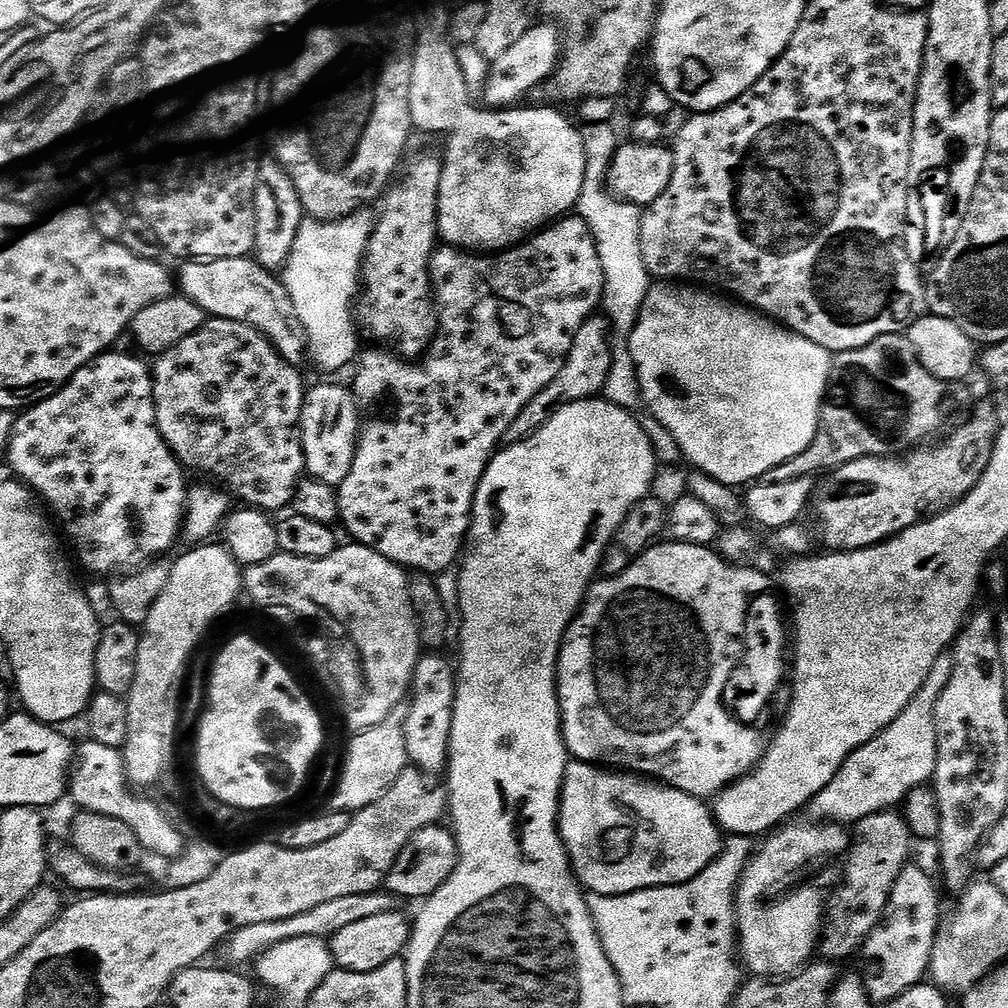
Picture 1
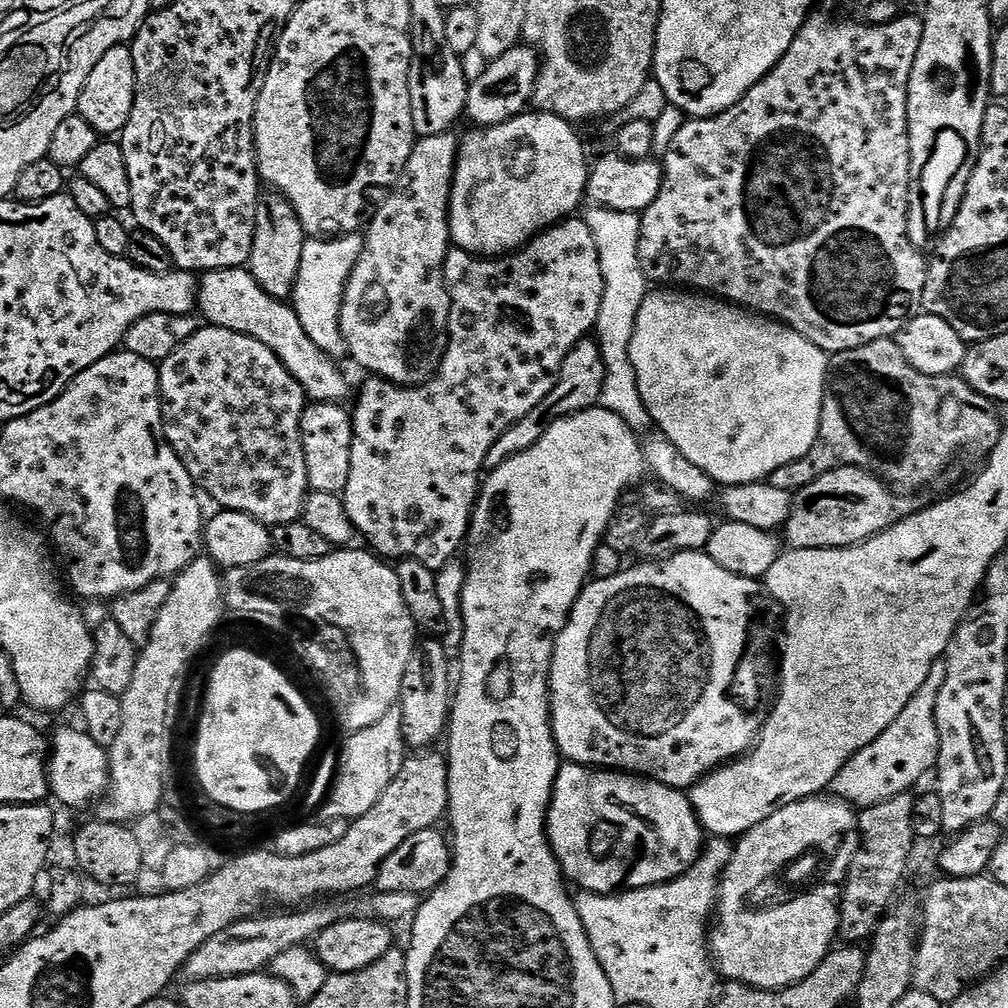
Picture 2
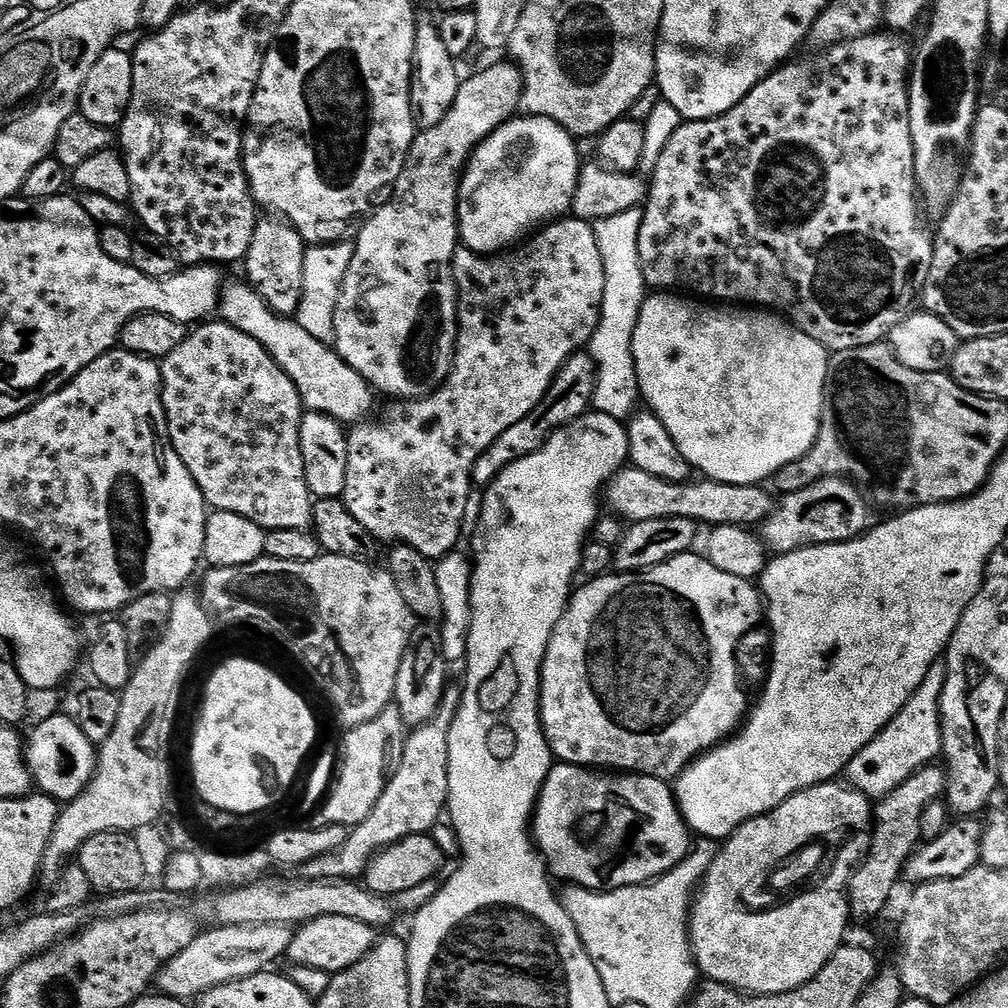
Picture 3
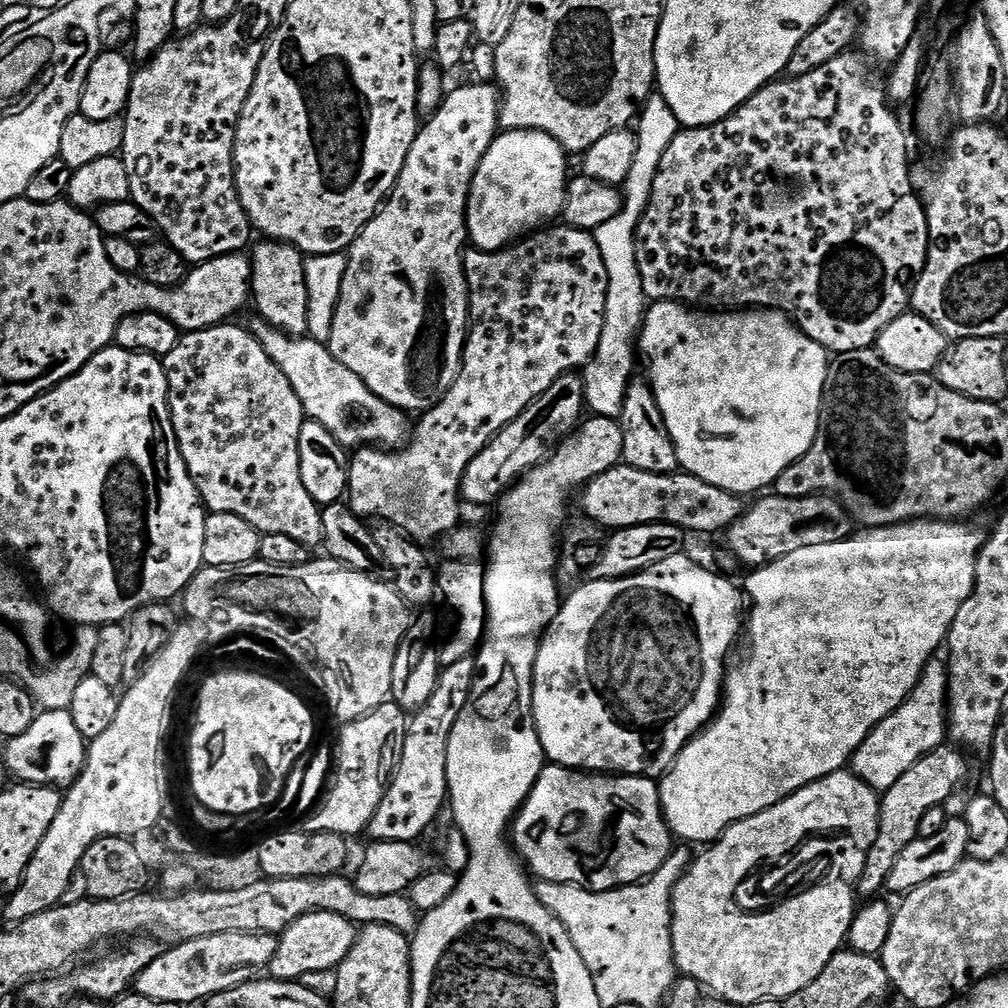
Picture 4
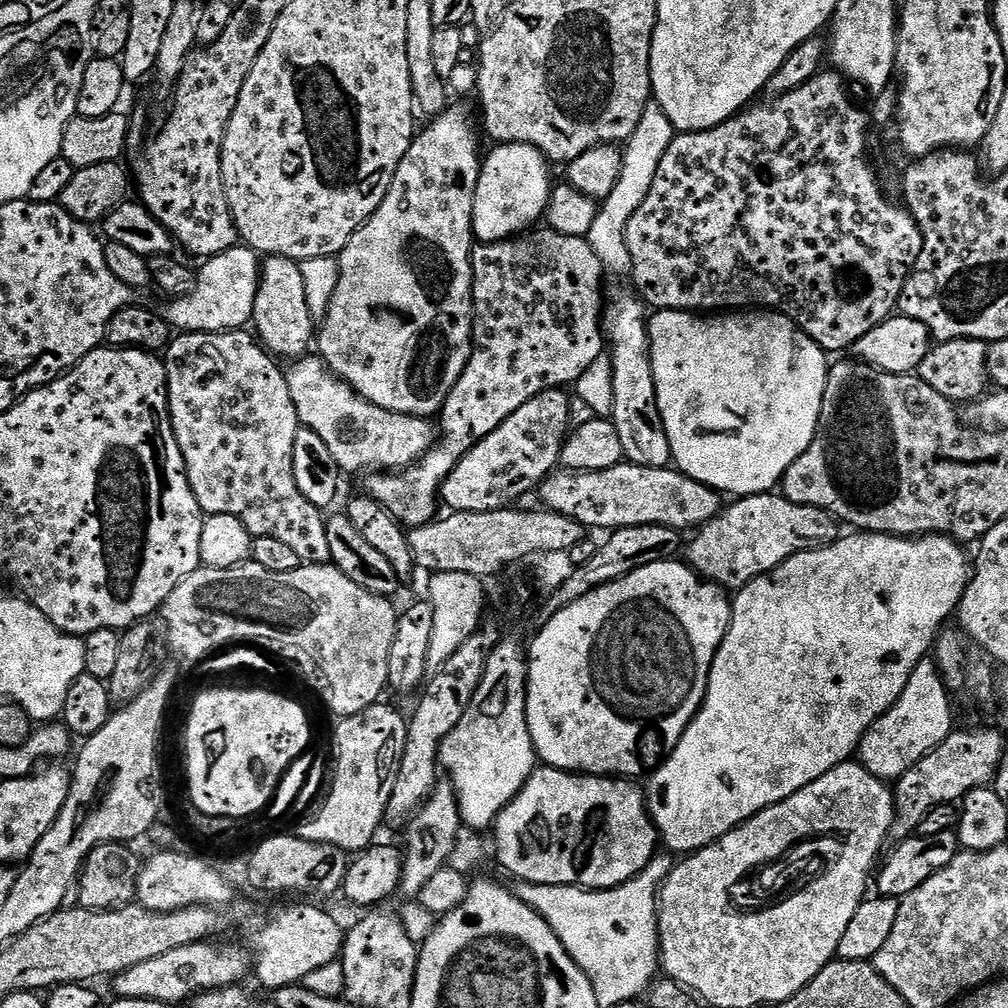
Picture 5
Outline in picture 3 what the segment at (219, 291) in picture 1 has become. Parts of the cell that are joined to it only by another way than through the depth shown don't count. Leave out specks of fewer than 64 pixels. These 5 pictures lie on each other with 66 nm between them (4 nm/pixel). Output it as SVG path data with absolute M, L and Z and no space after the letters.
M223 285L220 294L218 316L221 321L234 330L242 330L242 334L250 334L254 342L258 342L271 354L274 362L286 370L286 374L298 386L298 394L305 409L309 412L321 412L330 418L339 420L345 426L356 426L367 421L372 412L372 396L374 389L365 382L362 374L354 370L337 354L335 347L318 342L314 334L302 330L300 321L291 316L280 316L260 297L252 285Z

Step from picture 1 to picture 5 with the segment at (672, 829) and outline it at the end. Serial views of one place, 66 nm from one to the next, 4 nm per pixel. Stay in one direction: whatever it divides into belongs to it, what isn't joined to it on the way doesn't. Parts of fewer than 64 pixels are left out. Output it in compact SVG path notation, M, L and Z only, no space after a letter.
M547 766L537 767L532 773L532 777L524 783L522 790L513 800L507 804L500 812L494 825L496 832L496 856L500 859L500 864L512 876L517 876L517 881L525 884L545 884L546 886L562 886L570 884L578 888L589 890L603 890L605 888L617 888L619 884L624 884L627 880L633 880L658 854L658 833L656 825L652 823L652 816L648 813L648 801L646 792L639 783L628 778L613 778L611 776L589 776L587 774L577 774L575 772L564 772L560 768L550 768Z

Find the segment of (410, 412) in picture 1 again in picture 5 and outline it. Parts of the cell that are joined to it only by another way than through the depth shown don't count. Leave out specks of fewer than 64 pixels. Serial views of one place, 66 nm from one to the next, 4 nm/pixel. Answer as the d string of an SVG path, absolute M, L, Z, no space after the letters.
M529 230L513 239L500 240L497 244L477 243L473 247L472 353L468 359L467 366L462 370L462 374L454 386L454 390L450 390L443 408L438 413L438 432L440 437L425 456L416 461L415 464L411 464L409 468L394 472L381 471L379 474L372 474L367 477L367 480L369 479L368 489L366 489L367 495L371 499L376 500L399 524L405 525L409 529L422 527L424 524L429 524L437 519L436 504L438 508L438 505L441 503L440 488L446 482L450 472L454 470L454 466L458 466L460 459L478 441L486 438L486 434L490 434L498 426L502 426L502 422L506 422L506 418L510 418L510 414L514 414L514 410L518 410L518 406L526 406L526 402L530 402L530 398L542 394L548 388L564 388L565 386L575 385L576 380L582 378L582 374L586 374L586 370L590 370L590 366L594 366L596 359L599 356L605 355L606 341L602 327L602 300L600 304L600 295L604 292L604 276L606 277L604 261L598 258L598 254L594 254L594 250L588 244L585 237L567 236L566 234L558 234L551 230L543 230L544 232L536 231Z

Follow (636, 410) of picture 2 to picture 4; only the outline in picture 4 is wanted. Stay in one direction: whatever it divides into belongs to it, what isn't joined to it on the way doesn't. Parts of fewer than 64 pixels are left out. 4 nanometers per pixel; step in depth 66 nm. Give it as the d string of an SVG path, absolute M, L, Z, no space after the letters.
M653 94L644 101L634 124L638 152L634 154L634 166L630 166L630 174L622 185L620 211L612 215L610 222L602 222L602 226L594 230L598 250L602 250L602 262L606 262L608 293L604 329L602 338L598 338L598 350L582 369L584 402L592 416L611 420L619 418L622 414L622 402L626 402L626 390L634 379L632 367L636 364L636 356L638 360L638 333L644 323L646 311L642 274L636 261L636 227L648 205L662 154L666 154L666 146L674 142L676 133L681 128L682 125L674 110L670 110L664 96Z

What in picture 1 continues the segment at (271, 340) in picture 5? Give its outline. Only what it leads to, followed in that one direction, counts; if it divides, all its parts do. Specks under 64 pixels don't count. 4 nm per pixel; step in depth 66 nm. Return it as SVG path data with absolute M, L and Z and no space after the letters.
M265 163L260 169L260 185L256 191L256 246L254 259L268 272L279 273L292 256L294 244L306 213L294 182L284 173L279 163Z

